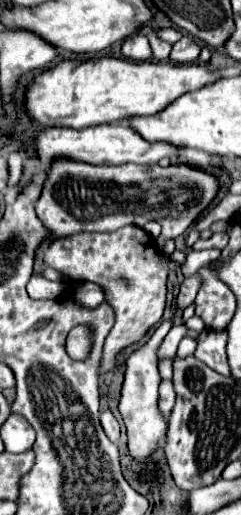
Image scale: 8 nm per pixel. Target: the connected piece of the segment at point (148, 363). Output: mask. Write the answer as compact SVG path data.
M162 322L156 332L148 338L144 346L134 350L128 360L126 360L126 372L124 372L124 382L122 382L122 392L120 392L120 416L124 420L126 432L128 432L128 448L132 458L138 464L150 462L152 454L166 442L166 432L168 432L168 418L160 414L158 408L158 386L162 382L160 372L158 372L158 348L172 328L172 322Z

